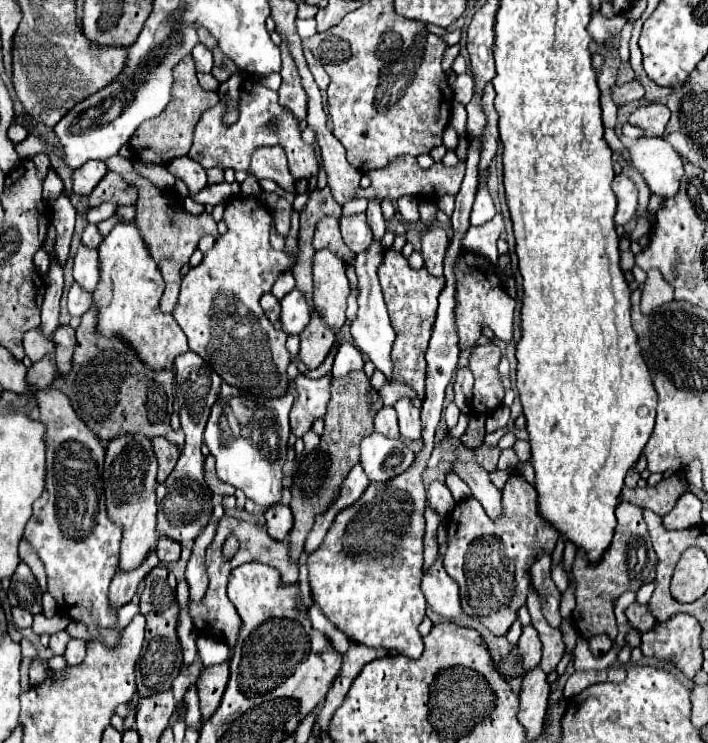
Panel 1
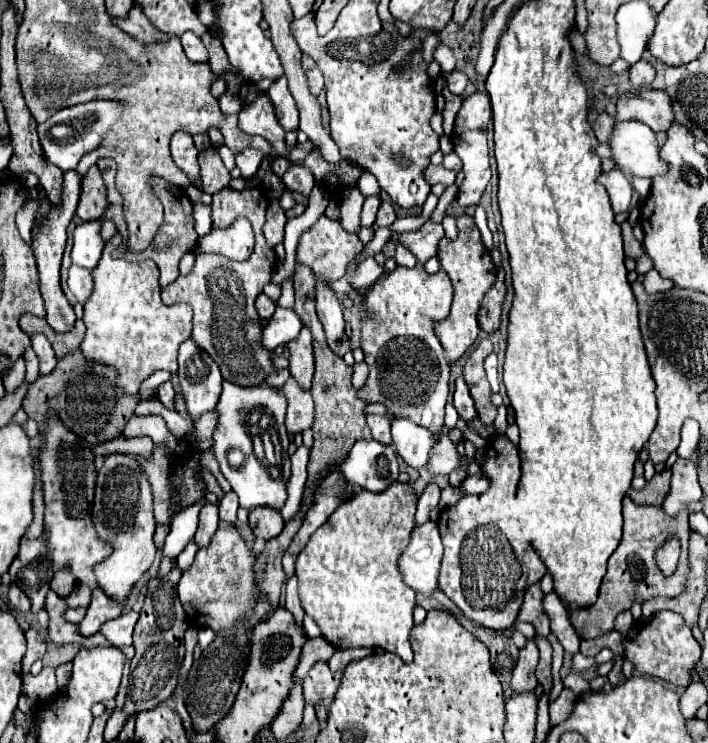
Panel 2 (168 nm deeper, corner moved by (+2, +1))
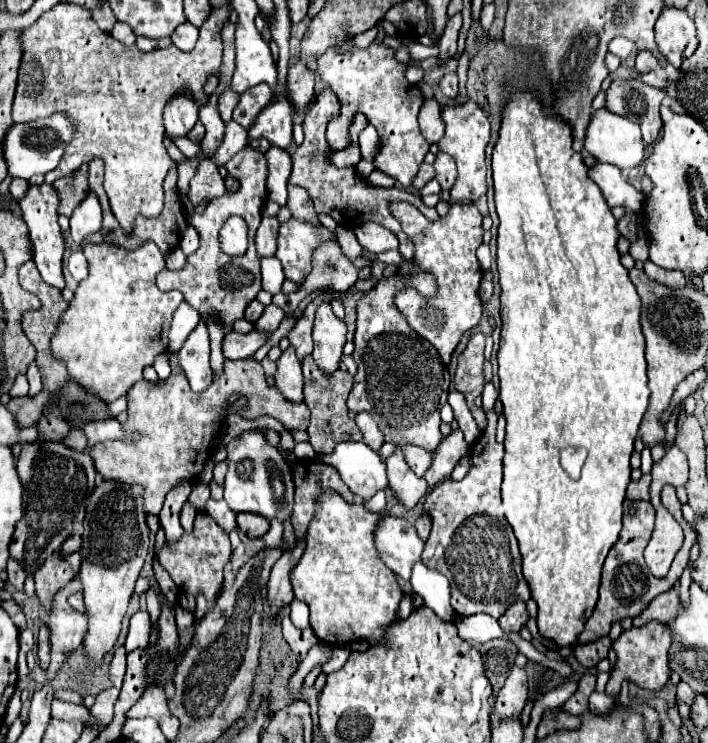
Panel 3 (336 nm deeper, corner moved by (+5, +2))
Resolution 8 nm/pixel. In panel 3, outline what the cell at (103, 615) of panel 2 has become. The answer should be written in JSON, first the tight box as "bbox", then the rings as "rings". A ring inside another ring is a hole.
{"bbox":[48,576,88,680],"rings":[[[79,576],[71,580],[52,600],[52,612],[48,616],[50,642],[52,642],[52,652],[50,652],[52,660],[48,666],[50,680],[66,660],[66,654],[78,648],[84,640],[84,634],[88,632],[88,616],[84,612],[76,612],[66,602],[66,598],[71,595],[71,588],[75,588],[75,581],[80,581]]]}

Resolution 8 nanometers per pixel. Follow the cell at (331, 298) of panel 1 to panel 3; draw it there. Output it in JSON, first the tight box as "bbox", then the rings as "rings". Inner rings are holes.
{"bbox":[314,302,346,374],"rings":[[[322,302],[314,320],[314,360],[328,374],[340,366],[342,348],[346,342],[346,324],[332,312],[330,302]]]}

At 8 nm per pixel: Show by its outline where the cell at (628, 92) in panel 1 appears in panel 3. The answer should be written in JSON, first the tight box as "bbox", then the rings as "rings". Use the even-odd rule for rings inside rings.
{"bbox":[636,52,658,74],"rings":[[[638,52],[638,56],[636,56],[636,70],[638,72],[646,74],[646,72],[654,70],[656,66],[658,66],[658,62],[656,62],[656,58],[650,52]]]}

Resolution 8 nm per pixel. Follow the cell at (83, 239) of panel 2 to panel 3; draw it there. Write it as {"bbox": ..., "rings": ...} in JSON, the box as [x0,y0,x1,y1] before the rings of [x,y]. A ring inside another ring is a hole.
{"bbox":[70,194,102,246],"rings":[[[88,194],[86,200],[74,210],[70,218],[70,236],[76,246],[82,246],[86,238],[102,228],[102,210],[96,194]]]}

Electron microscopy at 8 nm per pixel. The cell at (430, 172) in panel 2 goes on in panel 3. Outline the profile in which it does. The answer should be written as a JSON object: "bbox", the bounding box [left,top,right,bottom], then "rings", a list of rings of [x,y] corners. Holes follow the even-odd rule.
{"bbox":[416,164,436,190],"rings":[[[422,164],[420,170],[418,170],[418,174],[416,174],[416,190],[420,190],[420,188],[422,188],[426,182],[430,182],[434,176],[436,176],[434,166],[432,166],[432,164]]]}

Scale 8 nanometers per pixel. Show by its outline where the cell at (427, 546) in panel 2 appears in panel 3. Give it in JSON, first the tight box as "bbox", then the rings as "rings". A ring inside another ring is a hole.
{"bbox":[376,516,426,580],"rings":[[[386,516],[376,528],[376,550],[382,562],[400,578],[410,580],[416,562],[422,562],[426,542],[406,518]]]}

